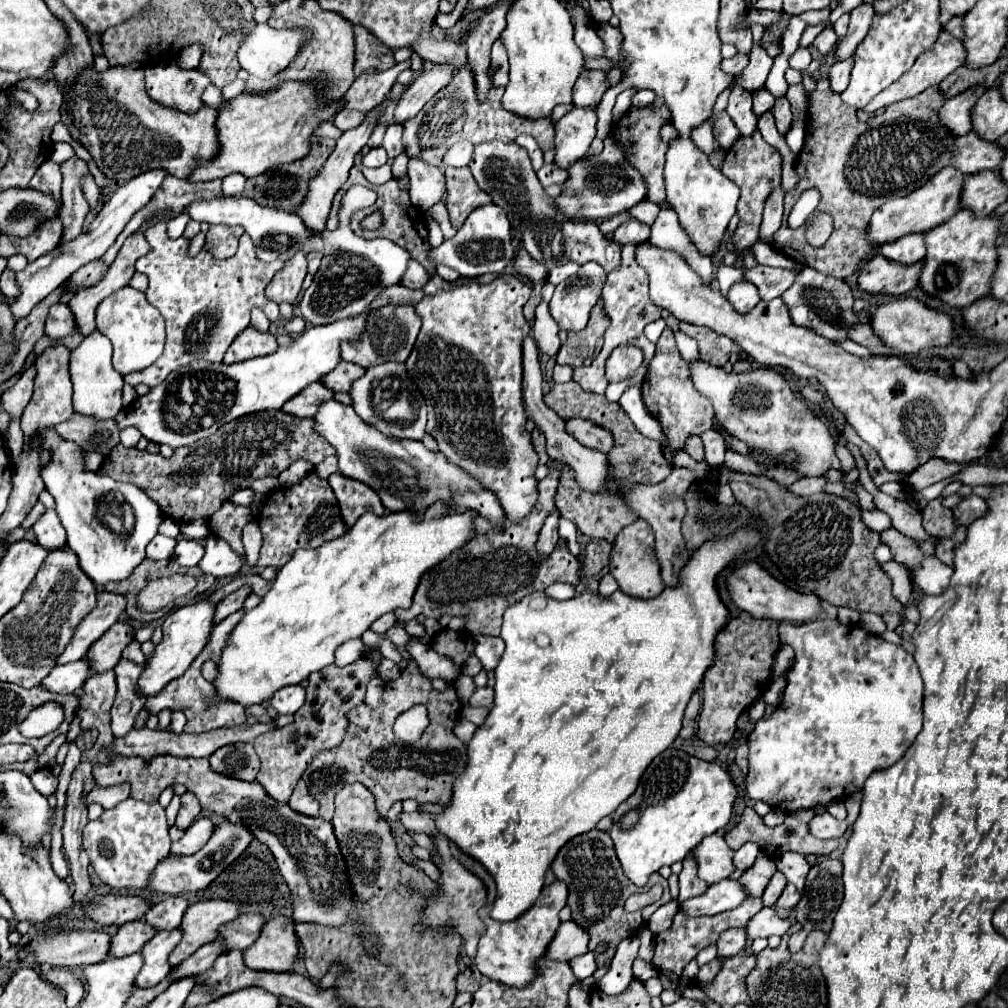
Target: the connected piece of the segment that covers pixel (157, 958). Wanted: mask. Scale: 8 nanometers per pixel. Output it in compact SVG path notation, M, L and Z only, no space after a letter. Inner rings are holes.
M180 928L156 932L156 936L142 948L144 968L140 970L140 974L136 978L136 986L154 988L160 980L164 980L168 976L168 972L172 970L172 966L168 962L168 954L172 954L172 950L176 948L176 942L180 942L180 938L182 938Z

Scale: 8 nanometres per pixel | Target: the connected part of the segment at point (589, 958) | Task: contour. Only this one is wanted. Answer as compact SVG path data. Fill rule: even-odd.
M600 944L596 950L586 952L586 954L582 954L580 958L572 958L572 962L568 962L568 964L570 964L574 976L576 976L578 980L584 980L584 978L592 976L594 970L596 970L596 958L598 958L598 954L602 954L602 952L606 952L606 950L608 950L608 944Z

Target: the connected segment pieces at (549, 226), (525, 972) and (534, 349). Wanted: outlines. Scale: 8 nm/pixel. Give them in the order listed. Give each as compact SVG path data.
M516 142L476 144L474 156L468 166L478 186L484 192L488 192L494 204L498 204L508 214L512 226L528 226L524 228L524 234L522 234L524 248L532 258L536 258L548 270L554 266L562 266L566 262L586 264L590 260L596 260L606 272L612 272L614 268L618 268L620 244L606 238L606 234L600 230L596 222L564 218L556 210L552 198L544 192L542 184L538 182L538 176L532 170L530 158L522 146L516 146Z
M450 842L450 850L452 850L452 856L462 866L466 866L472 874L476 874L484 882L486 892L488 892L488 902L486 902L484 908L480 908L480 918L486 924L486 930L482 932L482 936L478 940L478 956L476 956L478 970L484 976L488 976L490 980L502 982L506 986L518 986L518 988L526 986L534 978L536 958L544 956L546 946L550 944L550 940L554 938L554 934L556 934L556 930L560 926L558 912L566 906L566 896L568 896L568 890L566 890L564 882L556 880L550 886L544 886L544 890L540 892L536 904L532 908L528 908L526 914L522 914L522 916L518 916L516 920L510 920L510 922L498 922L498 920L494 920L490 916L490 910L492 910L492 904L494 904L494 896L496 896L496 884L490 878L488 870L484 870L482 864L478 864L474 858L470 858L468 854L464 854L452 842Z
M528 336L522 344L522 352L524 352L524 380L522 380L522 394L524 394L524 404L526 404L526 414L534 418L536 426L546 434L546 452L552 460L560 460L562 464L566 464L568 468L574 470L576 474L576 482L582 490L588 492L600 492L600 486L604 486L606 482L610 482L610 462L608 456L602 452L596 452L592 448L582 446L580 442L576 442L576 438L572 438L564 426L566 422L548 406L544 406L544 394L542 394L542 370L540 370L540 358L538 358L538 346L534 342L532 336Z

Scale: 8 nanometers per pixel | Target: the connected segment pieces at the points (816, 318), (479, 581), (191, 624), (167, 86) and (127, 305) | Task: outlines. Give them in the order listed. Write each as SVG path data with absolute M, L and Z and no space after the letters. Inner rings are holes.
M804 268L800 272L800 276L788 288L788 292L782 294L782 300L788 306L792 322L796 326L806 326L806 328L814 330L816 334L820 334L824 338L830 338L830 340L836 340L836 342L848 340L848 330L852 326L856 326L856 324L868 324L870 318L872 318L872 314L874 314L874 310L878 308L878 304L870 304L858 316L852 310L850 286L844 280L826 278L824 274L820 274L818 270L812 270L812 268Z
M552 468L552 472L538 482L538 492L540 492L540 498L532 510L532 514L522 520L520 524L512 524L512 522L506 522L506 528L500 532L492 522L488 520L482 520L482 518L476 518L476 538L472 542L468 542L464 548L456 550L448 560L444 560L442 564L434 566L432 570L428 570L422 580L420 580L420 586L414 594L414 602L408 610L394 610L396 618L400 622L408 622L408 620L414 620L418 614L424 614L424 616L430 616L430 618L440 618L444 614L448 616L466 616L466 630L472 634L472 636L478 636L478 634L486 634L486 636L500 636L500 628L502 628L502 614L508 606L520 602L524 596L536 592L536 590L546 590L550 584L554 582L563 582L576 586L580 582L580 560L578 560L569 551L566 545L556 547L550 558L540 558L536 554L536 538L538 538L538 532L544 524L544 518L548 518L548 514L556 508L554 506L554 496L556 496L556 488L558 488L558 480L560 480L560 474L556 468Z
M202 598L194 604L178 608L176 612L166 616L166 620L162 624L162 632L164 632L162 644L156 646L152 658L146 662L146 670L140 676L140 682L138 682L138 690L144 696L158 694L170 680L182 676L188 670L188 666L196 660L200 650L204 650L204 646L208 644L208 638L214 630L214 614L216 614L216 604L210 602L208 598Z
M176 62L158 64L146 68L146 92L162 106L176 108L180 112L200 110L202 92L212 84L208 74L200 68L184 70Z
M126 286L100 302L96 310L96 328L110 338L114 346L112 364L122 376L150 366L152 362L156 362L156 358L160 358L164 350L164 338L166 338L164 318L146 300L146 294L140 290L134 290L132 286Z

